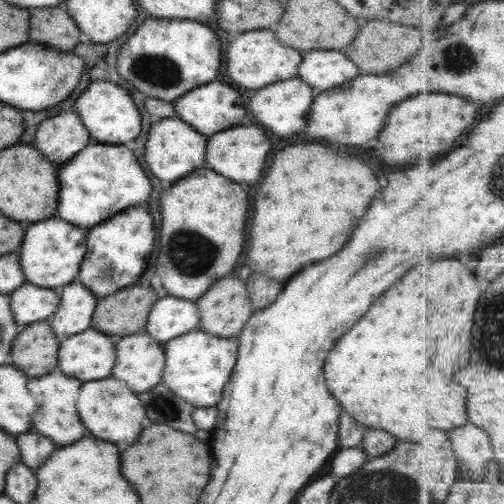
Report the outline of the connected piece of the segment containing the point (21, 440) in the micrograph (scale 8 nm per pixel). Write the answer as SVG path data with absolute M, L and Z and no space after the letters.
M29 430L25 434L14 435L16 445L19 448L21 462L29 468L37 468L49 454L55 450L53 442L46 436L40 435L35 430Z

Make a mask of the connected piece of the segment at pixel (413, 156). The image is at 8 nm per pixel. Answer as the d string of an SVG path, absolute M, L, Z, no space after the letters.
M449 93L417 94L401 100L399 104L395 104L395 108L387 112L373 152L389 166L415 162L433 164L453 150L457 142L455 138L463 136L467 128L477 120L477 110L479 108L475 102L469 102L461 96L451 96Z

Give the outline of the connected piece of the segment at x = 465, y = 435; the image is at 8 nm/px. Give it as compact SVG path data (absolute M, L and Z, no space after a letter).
M467 424L463 428L449 432L451 442L455 444L455 452L459 452L459 458L463 462L477 462L487 464L493 460L493 446L491 438L485 430L477 428L475 424Z

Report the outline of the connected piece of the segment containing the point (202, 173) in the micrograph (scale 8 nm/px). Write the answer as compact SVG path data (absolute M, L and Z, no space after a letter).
M201 166L183 180L177 180L169 190L163 190L159 206L161 230L155 274L168 296L194 301L204 296L217 279L230 275L233 264L243 252L249 210L247 194L238 183Z

